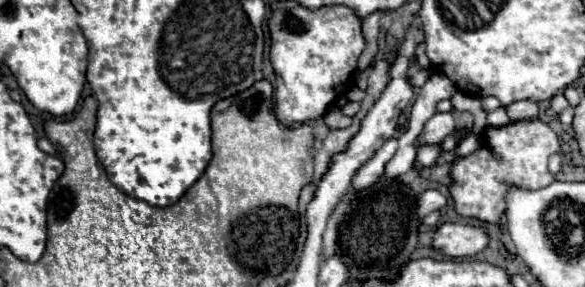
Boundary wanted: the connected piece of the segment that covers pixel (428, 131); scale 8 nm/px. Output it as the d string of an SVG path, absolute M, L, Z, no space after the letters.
M436 113L422 129L422 133L416 139L416 147L424 145L438 145L446 135L450 135L456 129L452 113Z

